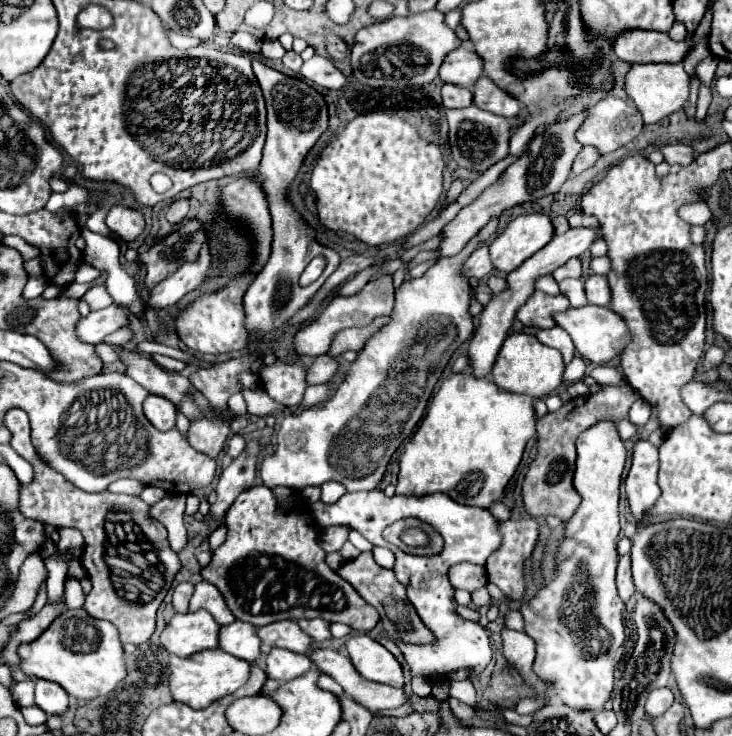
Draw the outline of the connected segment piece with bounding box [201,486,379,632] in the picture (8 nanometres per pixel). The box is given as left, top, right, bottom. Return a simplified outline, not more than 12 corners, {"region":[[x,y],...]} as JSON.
{"region":[[267,486],[239,494],[201,570],[237,620],[377,610],[325,562],[319,526]]}

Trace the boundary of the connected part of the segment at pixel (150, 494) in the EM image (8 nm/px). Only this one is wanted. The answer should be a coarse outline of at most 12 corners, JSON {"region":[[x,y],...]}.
{"region":[[147,486],[141,498],[147,504],[155,504],[167,492],[155,486]]}

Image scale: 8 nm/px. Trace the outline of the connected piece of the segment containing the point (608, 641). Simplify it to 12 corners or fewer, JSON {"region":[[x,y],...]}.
{"region":[[577,438],[581,506],[521,614],[533,672],[601,710],[623,656],[615,586],[627,450]]}

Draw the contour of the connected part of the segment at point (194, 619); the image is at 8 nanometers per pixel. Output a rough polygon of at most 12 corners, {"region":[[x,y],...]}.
{"region":[[205,612],[175,614],[161,644],[179,658],[219,646]]}

